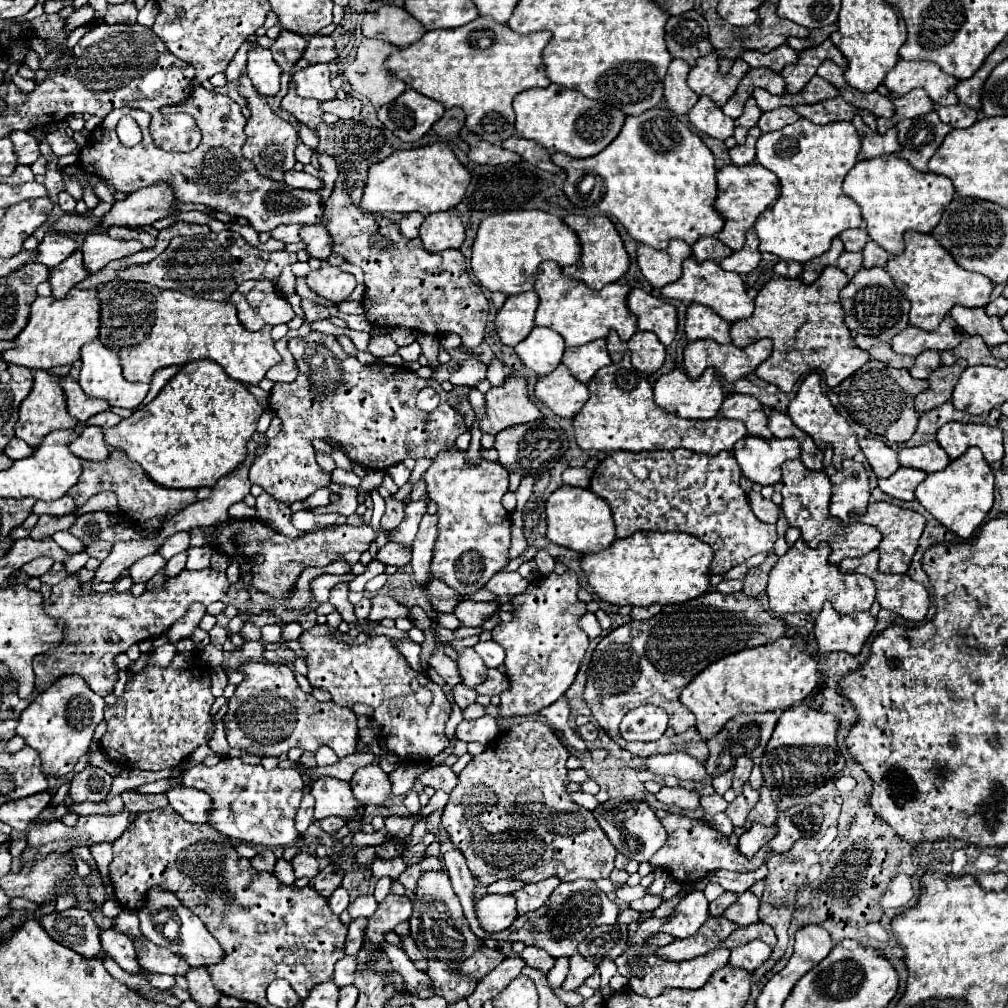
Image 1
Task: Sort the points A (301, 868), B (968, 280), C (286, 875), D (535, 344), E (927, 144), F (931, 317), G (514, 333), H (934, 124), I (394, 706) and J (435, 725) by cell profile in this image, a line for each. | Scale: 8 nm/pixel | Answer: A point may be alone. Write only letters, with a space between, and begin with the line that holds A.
A
B F
C
D
E H
G
I J

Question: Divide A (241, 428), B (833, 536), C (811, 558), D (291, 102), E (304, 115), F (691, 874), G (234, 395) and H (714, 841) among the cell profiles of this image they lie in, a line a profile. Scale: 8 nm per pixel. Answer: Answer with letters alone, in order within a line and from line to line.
A G
B
C
D E
F H

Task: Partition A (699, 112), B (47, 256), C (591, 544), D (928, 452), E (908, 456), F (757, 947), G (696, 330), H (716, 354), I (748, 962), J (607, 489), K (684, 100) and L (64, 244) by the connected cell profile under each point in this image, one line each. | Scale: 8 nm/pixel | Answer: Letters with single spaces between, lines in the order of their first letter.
A
B L
C
D E
F I
G
H
J
K

